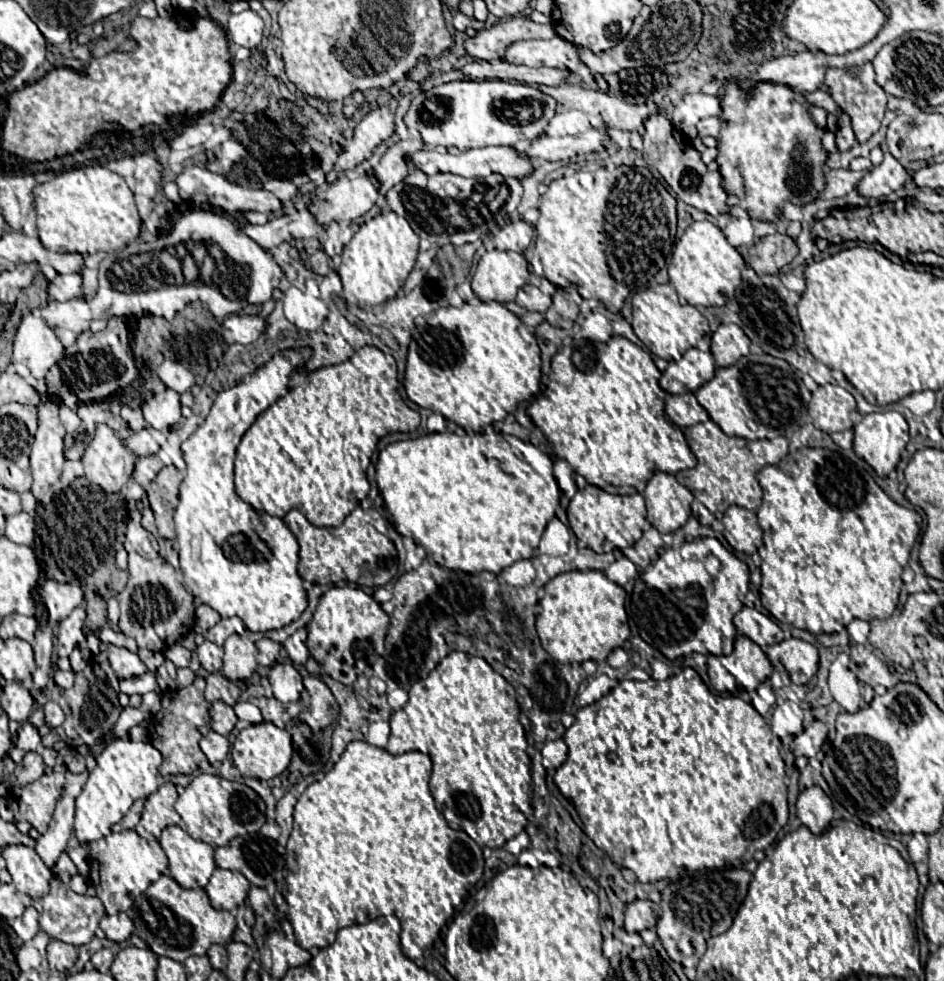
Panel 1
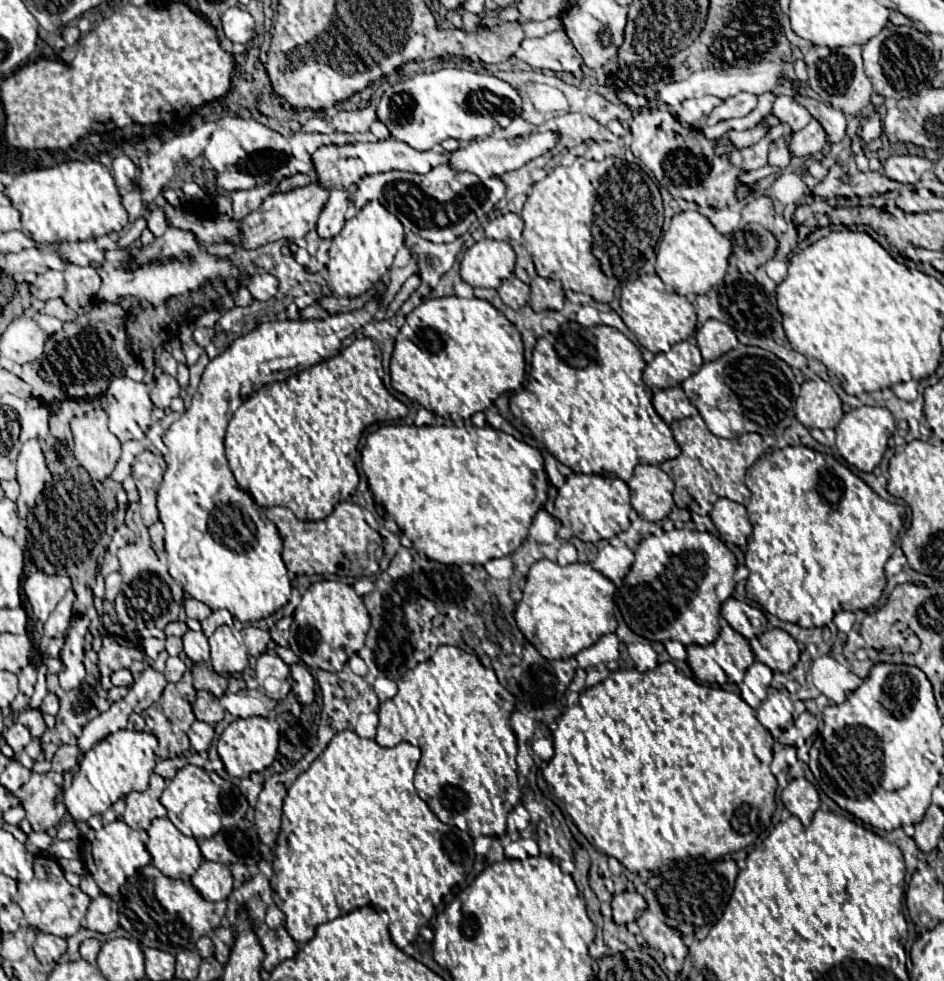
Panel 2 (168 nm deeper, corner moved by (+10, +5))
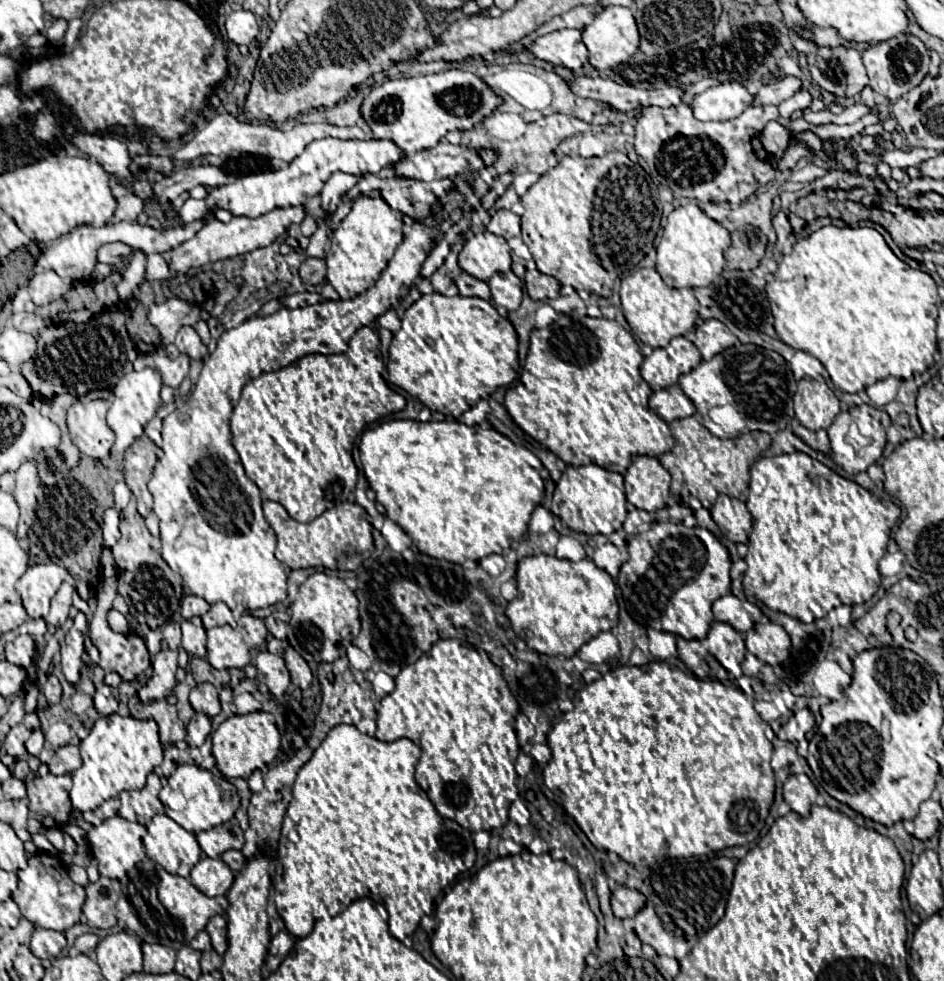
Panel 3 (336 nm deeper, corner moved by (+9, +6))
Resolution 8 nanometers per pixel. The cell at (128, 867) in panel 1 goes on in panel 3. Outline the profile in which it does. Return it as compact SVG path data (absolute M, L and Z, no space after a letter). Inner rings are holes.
M113 816L113 818L101 822L99 826L89 828L89 832L87 832L89 846L91 846L93 856L99 862L99 874L105 878L111 878L111 880L121 880L127 876L127 872L131 868L135 868L137 862L145 860L144 846L141 842L141 836L145 832L147 832L145 826L141 826L139 822L129 822L121 816Z

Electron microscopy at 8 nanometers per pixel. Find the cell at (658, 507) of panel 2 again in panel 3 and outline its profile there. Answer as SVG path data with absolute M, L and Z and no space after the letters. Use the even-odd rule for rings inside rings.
M637 456L625 472L627 500L645 512L657 512L667 506L671 474L657 458Z

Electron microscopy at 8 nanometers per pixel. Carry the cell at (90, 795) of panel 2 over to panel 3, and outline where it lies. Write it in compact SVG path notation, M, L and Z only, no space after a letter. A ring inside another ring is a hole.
M119 714L99 716L89 736L81 740L83 766L71 774L71 802L79 812L95 810L103 802L117 798L123 790L139 790L145 786L145 778L153 768L163 762L163 746L159 742L157 724L153 720L123 718Z

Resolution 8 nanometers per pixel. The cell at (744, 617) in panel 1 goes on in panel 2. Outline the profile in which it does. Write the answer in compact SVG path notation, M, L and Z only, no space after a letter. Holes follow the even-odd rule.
M734 597L724 601L724 605L720 609L720 615L730 623L732 629L738 631L740 635L744 635L746 639L752 639L754 635L764 633L768 629L768 621L766 621L762 610L754 608L745 602L736 601Z

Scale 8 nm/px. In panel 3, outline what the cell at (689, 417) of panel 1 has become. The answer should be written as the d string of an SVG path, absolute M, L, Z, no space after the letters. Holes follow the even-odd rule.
M673 384L669 388L663 388L659 392L653 392L649 398L649 406L665 420L673 422L679 418L693 416L697 410L693 402L685 396L685 392L679 388L679 384Z

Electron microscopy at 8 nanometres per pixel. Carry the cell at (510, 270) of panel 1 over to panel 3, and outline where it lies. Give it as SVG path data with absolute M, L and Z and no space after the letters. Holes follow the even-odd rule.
M487 230L479 232L465 242L459 254L459 266L467 274L487 282L493 274L511 270L511 248L505 238Z

